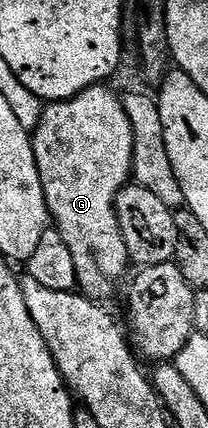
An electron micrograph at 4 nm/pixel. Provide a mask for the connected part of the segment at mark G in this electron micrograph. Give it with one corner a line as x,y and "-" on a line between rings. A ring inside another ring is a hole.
96,85
87,87
84,91
79,91
71,99
60,99
51,101
46,104
47,107
43,111
43,116
39,119
39,124
36,125
35,131
33,127
33,146
35,149
35,160
37,161
37,169
41,177
41,185
43,186
43,196
47,202
47,209
52,220
59,222
57,226
58,235
63,238
65,246
68,247
69,253
72,254
73,265
76,267
76,284
78,290
88,297
99,297
102,291
107,291
111,287
111,282
114,279
119,279
123,275
123,270
129,267
127,250
125,249
125,241
123,234
120,233
119,222
115,217
115,194
122,187
128,186
129,178
132,176
131,157
132,151
135,148
135,138
131,129
131,122
123,109
120,96
114,95
107,88
107,85

